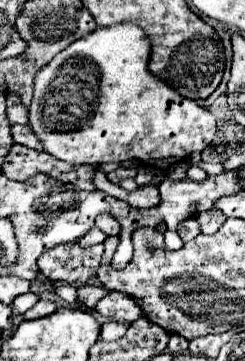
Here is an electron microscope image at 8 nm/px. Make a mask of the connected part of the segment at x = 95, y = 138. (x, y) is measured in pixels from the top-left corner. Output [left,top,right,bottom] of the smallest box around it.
[30,24,216,170]

